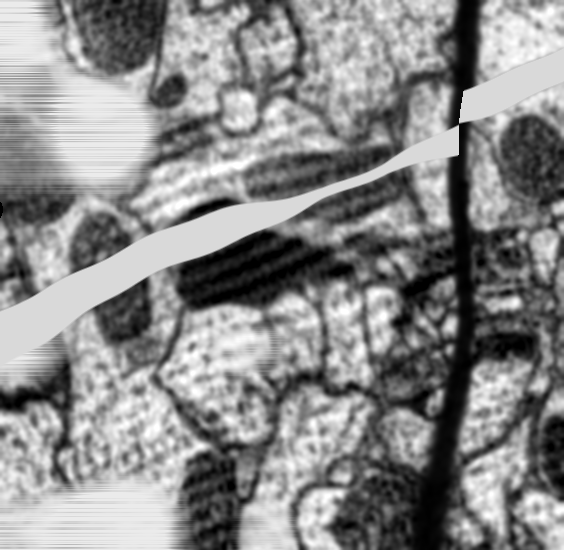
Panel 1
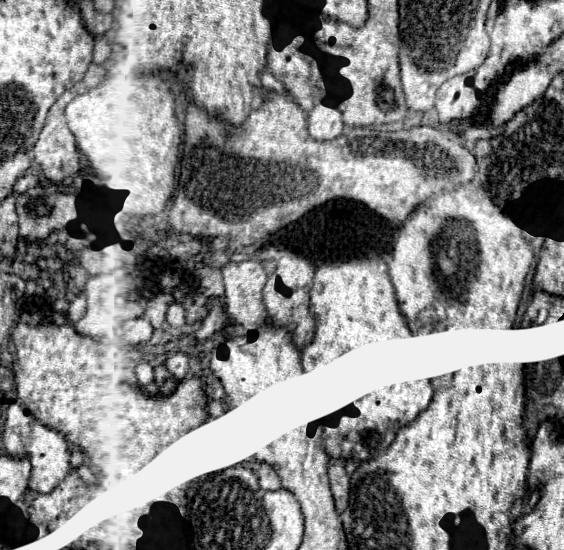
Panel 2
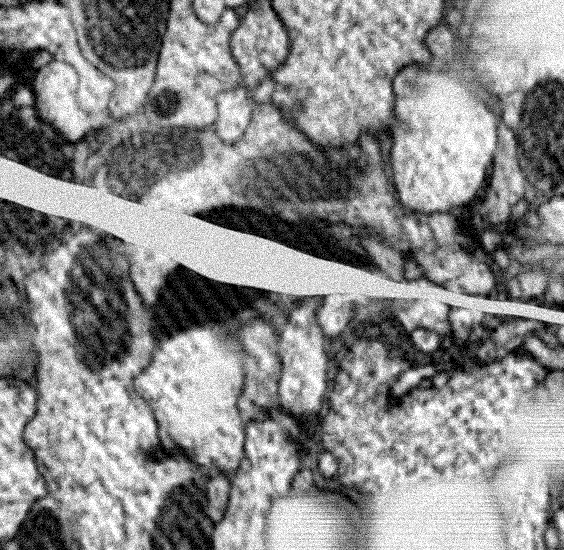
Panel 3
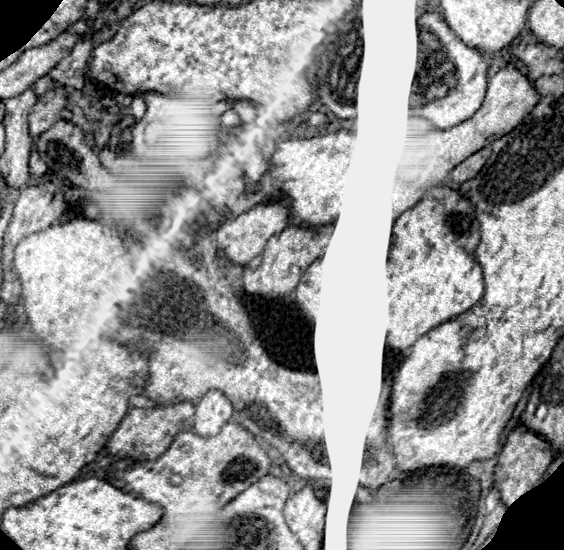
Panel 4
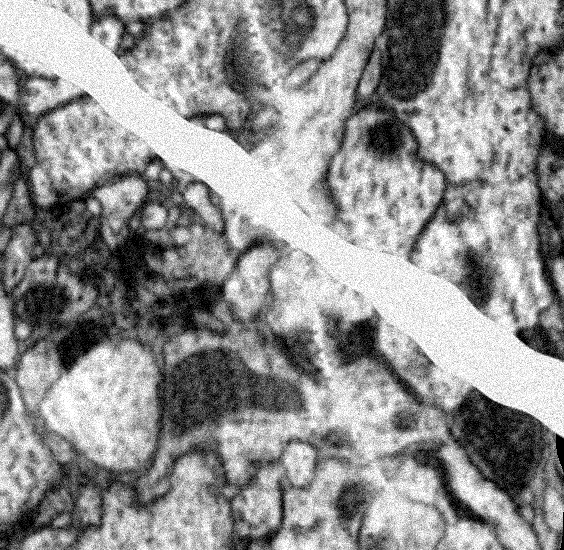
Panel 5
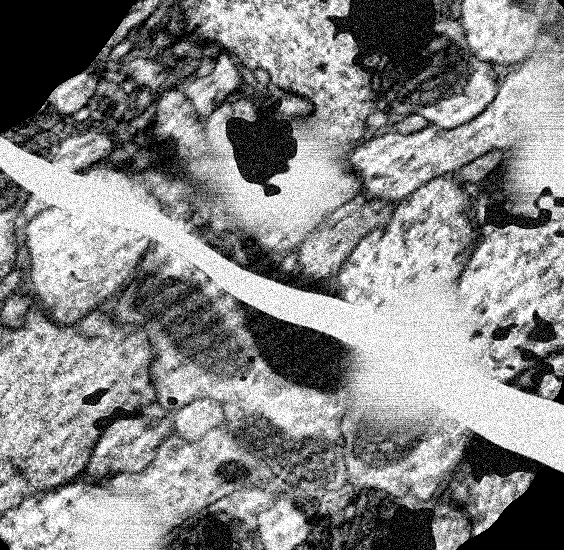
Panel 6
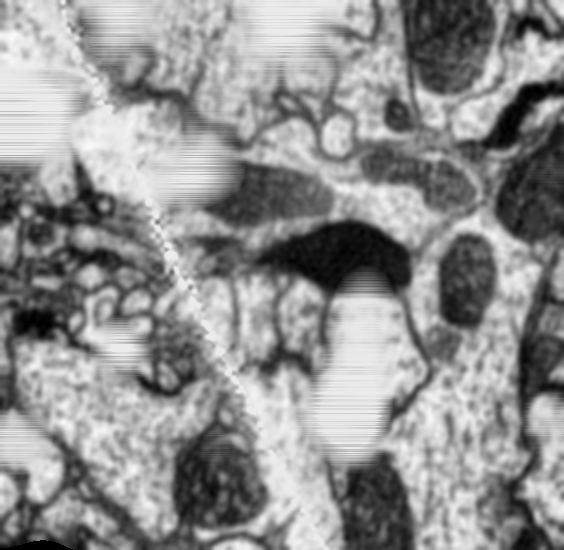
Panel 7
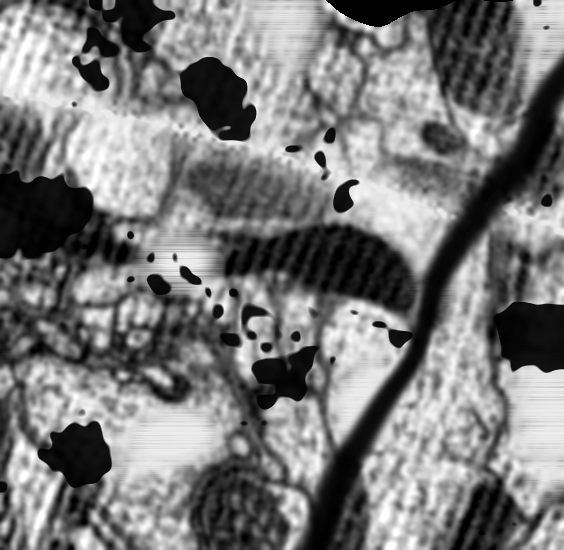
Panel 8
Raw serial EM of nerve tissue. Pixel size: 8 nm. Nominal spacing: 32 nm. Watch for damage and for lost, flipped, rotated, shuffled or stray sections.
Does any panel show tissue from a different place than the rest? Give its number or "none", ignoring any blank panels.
none

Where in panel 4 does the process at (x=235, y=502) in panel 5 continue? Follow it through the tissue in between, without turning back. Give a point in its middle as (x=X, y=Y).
(x=145, y=432)

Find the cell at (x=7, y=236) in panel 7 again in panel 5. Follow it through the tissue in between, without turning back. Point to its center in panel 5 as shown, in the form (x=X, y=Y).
(x=15, y=262)

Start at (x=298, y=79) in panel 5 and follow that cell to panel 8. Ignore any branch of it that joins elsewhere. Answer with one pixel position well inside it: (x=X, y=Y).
(x=272, y=469)

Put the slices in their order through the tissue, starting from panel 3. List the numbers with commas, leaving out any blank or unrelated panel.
3, 8, 6, 1, 7, 2, 4, 5

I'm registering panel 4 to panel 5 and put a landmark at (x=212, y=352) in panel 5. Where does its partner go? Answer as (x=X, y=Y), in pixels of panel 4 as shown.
(x=180, y=279)

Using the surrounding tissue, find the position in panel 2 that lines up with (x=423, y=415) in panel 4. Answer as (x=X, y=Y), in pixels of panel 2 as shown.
(x=451, y=228)

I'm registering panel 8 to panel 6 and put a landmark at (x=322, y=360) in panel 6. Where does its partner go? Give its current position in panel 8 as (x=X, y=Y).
(x=372, y=271)

